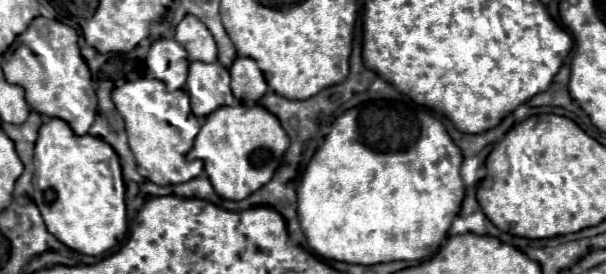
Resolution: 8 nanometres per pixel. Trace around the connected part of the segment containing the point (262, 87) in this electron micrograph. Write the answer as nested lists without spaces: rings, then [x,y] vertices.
[[[238,56],[234,60],[234,64],[230,66],[230,76],[234,98],[240,100],[242,104],[258,102],[268,90],[260,68],[254,64],[254,60],[246,56]]]

